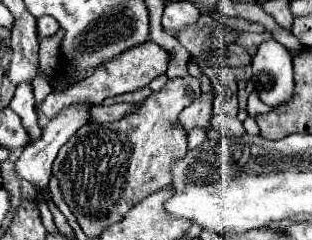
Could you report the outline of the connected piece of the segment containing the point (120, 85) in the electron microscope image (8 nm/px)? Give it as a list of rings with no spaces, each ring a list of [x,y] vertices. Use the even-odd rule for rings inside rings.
[[[154,40],[142,42],[140,46],[132,46],[132,48],[124,50],[122,54],[118,54],[116,58],[96,66],[96,70],[90,76],[86,76],[84,80],[80,80],[72,88],[68,88],[64,92],[48,94],[48,98],[36,108],[36,112],[46,114],[48,118],[54,118],[64,106],[70,106],[70,104],[76,104],[76,102],[88,102],[92,106],[98,106],[108,96],[120,96],[120,94],[126,94],[126,92],[146,88],[154,78],[158,78],[160,74],[164,74],[168,70],[168,60],[170,60],[170,54],[162,46],[158,46]]]

